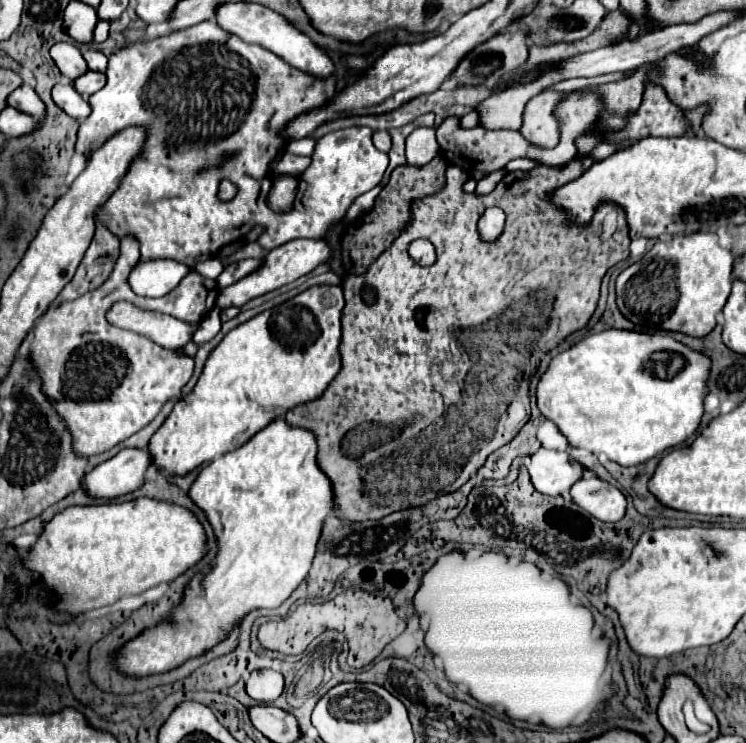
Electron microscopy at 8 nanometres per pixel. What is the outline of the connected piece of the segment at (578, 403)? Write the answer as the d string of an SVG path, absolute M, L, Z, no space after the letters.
M610 328L586 336L584 340L570 346L550 362L548 370L536 386L536 404L540 414L558 426L558 430L566 436L572 448L584 448L594 454L606 454L612 462L618 462L620 466L636 466L652 456L662 454L672 446L678 446L690 434L694 434L704 414L702 402L708 372L710 360L704 354L690 350L688 346L676 342L670 336Z

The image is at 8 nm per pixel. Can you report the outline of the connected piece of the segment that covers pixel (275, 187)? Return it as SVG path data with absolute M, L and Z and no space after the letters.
M276 174L274 182L272 182L272 190L268 194L268 206L274 212L288 212L294 204L296 188L298 188L296 178L286 176L286 174Z

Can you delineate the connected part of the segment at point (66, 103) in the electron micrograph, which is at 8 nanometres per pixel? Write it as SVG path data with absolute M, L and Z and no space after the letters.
M62 80L52 88L52 100L72 118L76 120L84 120L90 114L90 106L88 102L82 100L82 96L76 92L76 88L72 86L72 82Z

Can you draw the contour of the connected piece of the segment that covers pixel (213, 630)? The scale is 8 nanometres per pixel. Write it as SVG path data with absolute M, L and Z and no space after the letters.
M282 418L270 422L264 430L260 430L254 438L250 438L250 440L248 440L244 446L240 446L238 450L228 452L228 454L216 458L214 462L210 462L210 464L198 474L198 478L194 480L194 484L192 484L188 496L190 496L192 502L206 514L208 522L212 524L212 530L214 530L216 540L218 540L216 558L214 558L206 568L202 568L198 574L194 574L194 576L190 578L190 582L188 582L186 588L184 588L184 596L182 596L180 604L174 606L172 612L170 612L162 622L158 622L154 628L144 630L142 634L138 634L136 638L128 640L126 644L122 644L120 648L116 648L116 650L112 652L114 670L122 672L124 676L130 676L130 678L144 678L144 676L156 676L156 674L170 672L170 670L182 666L184 662L206 654L206 652L212 650L216 644L220 644L222 640L226 640L228 634L232 632L232 628L234 628L236 624L240 624L240 622L246 618L248 612L260 610L260 608L270 610L270 608L282 606L282 602L284 602L286 598L290 598L290 594L296 590L296 586L298 586L298 584L304 580L304 576L308 574L310 562L312 562L312 558L314 558L314 554L316 554L316 544L318 544L318 538L320 538L320 530L322 530L324 518L326 518L328 514L334 514L332 484L330 484L330 480L326 478L326 474L320 470L320 466L318 466L318 462L316 462L316 438L314 438L314 434L312 434L310 430L304 430L304 428L298 430L298 426L288 426Z

